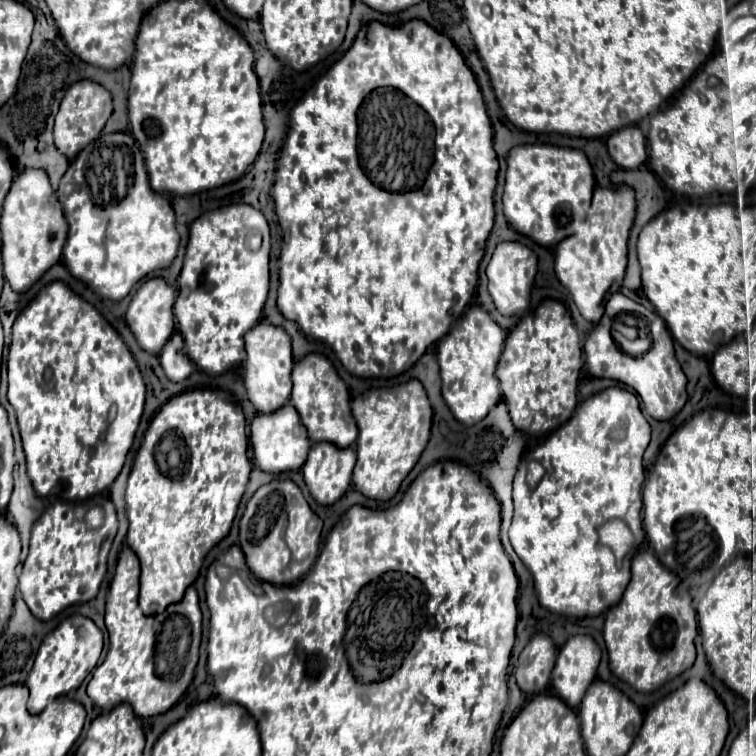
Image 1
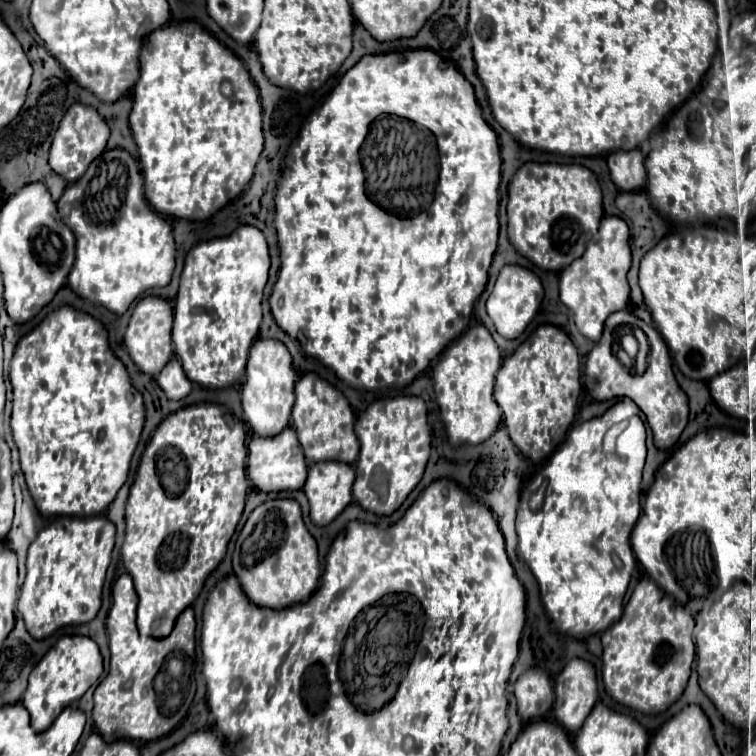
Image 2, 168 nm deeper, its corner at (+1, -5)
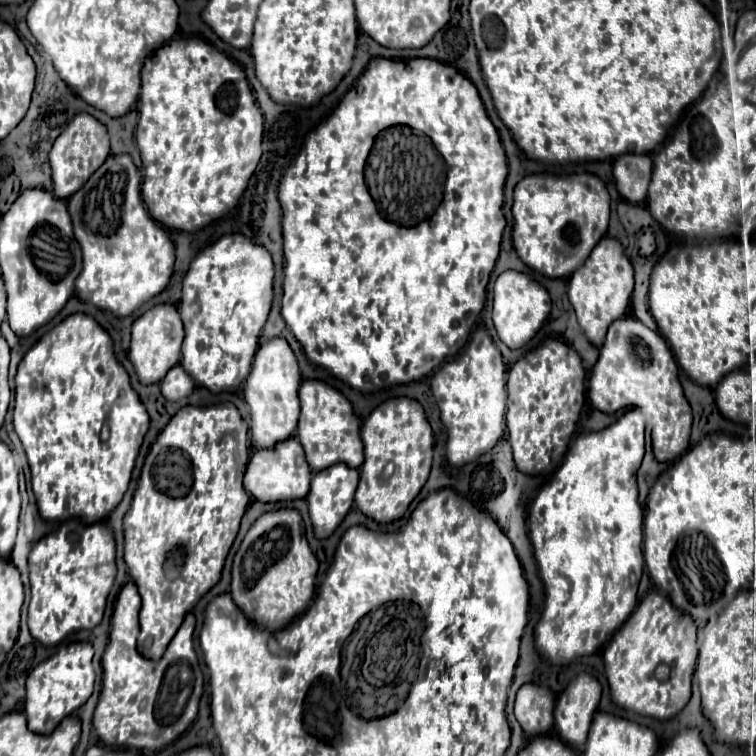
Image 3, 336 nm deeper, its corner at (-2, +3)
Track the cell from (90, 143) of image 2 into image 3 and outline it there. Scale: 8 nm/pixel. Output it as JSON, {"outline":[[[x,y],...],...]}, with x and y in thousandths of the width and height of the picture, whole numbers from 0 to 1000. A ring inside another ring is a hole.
{"outline":[[[103,149],[79,176],[79,181],[71,187],[71,194],[66,200],[71,258],[79,263],[90,263],[95,255],[101,255],[101,250],[106,250],[106,245],[111,245],[111,239],[138,216],[143,202],[146,202],[146,189],[143,189],[140,165],[135,165],[127,155],[116,149]]]}

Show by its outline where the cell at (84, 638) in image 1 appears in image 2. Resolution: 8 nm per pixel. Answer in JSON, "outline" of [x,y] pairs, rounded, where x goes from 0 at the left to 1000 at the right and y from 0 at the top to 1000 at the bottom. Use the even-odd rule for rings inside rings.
{"outline":[[[81,843],[75,853],[46,880],[44,890],[38,893],[38,906],[30,919],[30,933],[38,940],[41,962],[49,970],[65,964],[65,959],[78,948],[78,943],[102,930],[112,914],[134,896],[136,890],[136,872],[131,856],[118,843]]]}

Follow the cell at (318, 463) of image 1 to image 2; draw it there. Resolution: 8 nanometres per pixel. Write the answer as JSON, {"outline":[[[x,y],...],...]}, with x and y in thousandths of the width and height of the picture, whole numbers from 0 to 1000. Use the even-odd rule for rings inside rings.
{"outline":[[[425,610],[409,618],[401,649],[409,660],[411,689],[417,694],[435,694],[464,665],[467,636],[470,620],[451,610]]]}

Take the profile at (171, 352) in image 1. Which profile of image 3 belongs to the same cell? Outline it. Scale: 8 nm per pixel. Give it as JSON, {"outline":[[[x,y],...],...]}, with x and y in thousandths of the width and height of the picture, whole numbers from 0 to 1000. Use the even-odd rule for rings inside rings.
{"outline":[[[230,483],[217,504],[212,504],[212,517],[222,530],[238,530],[243,525],[249,525],[257,515],[257,504],[254,499],[249,499],[249,493],[243,493],[241,483]]]}

